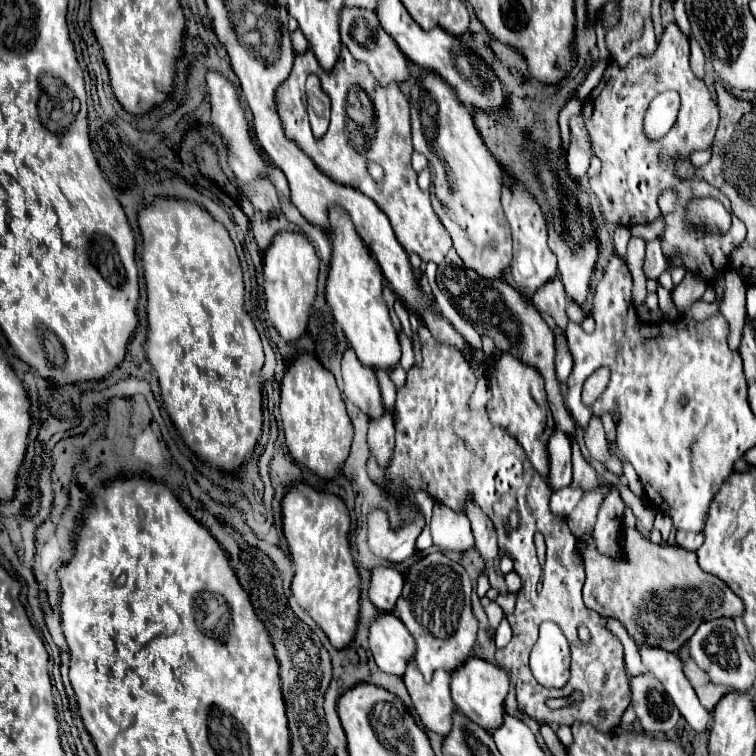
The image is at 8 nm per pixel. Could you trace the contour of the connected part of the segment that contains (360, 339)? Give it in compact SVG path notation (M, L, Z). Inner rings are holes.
M334 206L330 210L331 229L328 232L332 239L332 260L330 274L326 284L326 300L334 314L334 320L342 326L348 344L358 354L358 360L370 368L392 370L400 362L400 342L398 332L394 330L388 314L388 306L382 298L384 276L378 262L366 250L364 242L358 238L350 216Z

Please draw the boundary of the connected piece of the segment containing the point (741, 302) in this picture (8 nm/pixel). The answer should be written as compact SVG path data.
M730 268L724 274L724 294L718 300L720 308L718 312L728 322L728 346L732 350L738 350L740 338L742 338L742 326L746 318L746 284L744 276L736 272L736 268Z

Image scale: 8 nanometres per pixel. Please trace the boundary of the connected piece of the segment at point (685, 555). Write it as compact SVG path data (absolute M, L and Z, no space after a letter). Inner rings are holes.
M622 528L622 558L618 562L596 550L592 534L580 538L580 554L586 568L584 604L600 616L622 622L628 634L638 628L648 646L678 652L702 620L742 616L742 600L720 578L704 574L694 552L664 542L654 544L636 528Z

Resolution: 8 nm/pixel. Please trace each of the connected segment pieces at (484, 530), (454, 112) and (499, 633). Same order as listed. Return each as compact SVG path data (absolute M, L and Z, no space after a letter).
M470 500L464 502L464 512L466 512L466 516L468 516L470 522L472 522L474 542L476 542L476 550L480 552L480 556L498 560L498 546L496 546L496 534L494 534L492 522L486 518L486 514L482 514L482 510L478 510L478 506L474 506L474 502L470 502Z
M422 72L422 80L412 88L412 140L414 150L422 152L432 172L434 194L448 212L438 212L442 224L452 236L454 248L464 266L476 274L498 280L512 264L510 226L500 206L504 168L486 148L474 126L470 110L456 98L454 90L436 74Z
M504 618L496 630L496 648L504 648L510 642L510 636L512 636L512 630L510 630L508 620Z

